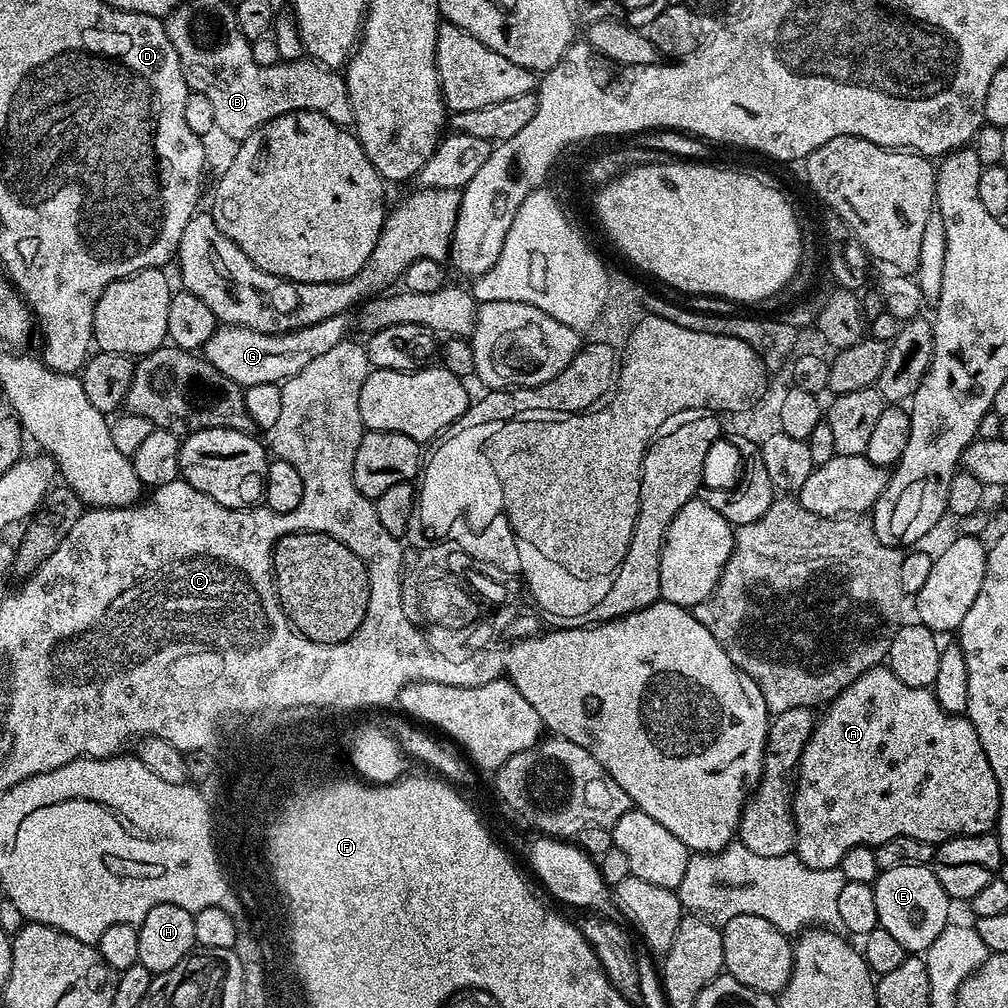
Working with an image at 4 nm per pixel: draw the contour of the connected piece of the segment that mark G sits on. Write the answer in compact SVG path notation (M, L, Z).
M346 312L292 332L259 332L237 324L220 324L216 332L210 334L210 342L204 344L202 355L214 370L226 374L226 378L243 389L259 384L280 384L314 362L314 358L327 354L338 342L349 339L353 328L353 317Z

